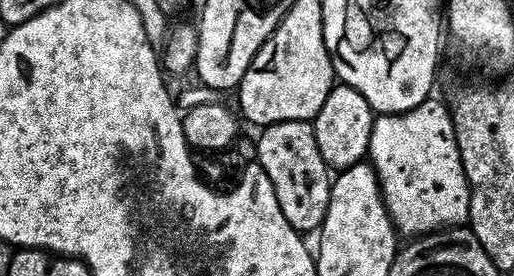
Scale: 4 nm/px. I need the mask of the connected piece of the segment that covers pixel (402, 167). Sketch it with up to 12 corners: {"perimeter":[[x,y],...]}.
{"perimeter":[[451,108],[376,114],[367,150],[400,236],[468,222]]}

